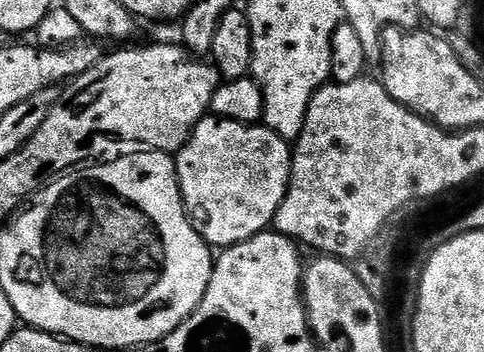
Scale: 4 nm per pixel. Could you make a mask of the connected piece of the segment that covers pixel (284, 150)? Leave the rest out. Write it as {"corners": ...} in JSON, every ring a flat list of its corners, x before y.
{"corners":[[205,116,175,155,184,211,209,247,236,246,273,225,292,171,289,143,263,124]]}

